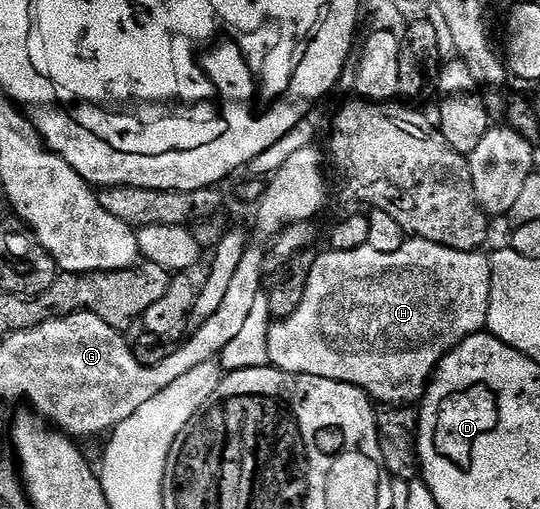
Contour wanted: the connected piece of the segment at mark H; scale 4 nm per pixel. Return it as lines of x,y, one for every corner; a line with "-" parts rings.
407,239
400,247
400,251
385,253
376,251
371,245
361,245
359,249
352,251
319,252
314,258
314,266
308,275
308,287
304,291
304,299
300,307
291,315
275,320
270,326
268,335
268,351
270,352
269,364
275,369
283,369
286,373
303,373
304,375
316,375
320,379
336,379
340,383
355,385
365,391
375,402
386,407
410,407
421,402
426,393
426,386
438,364
446,354
453,351
464,339
468,339
474,333
483,332
486,329
488,319
488,303
492,291
492,271
490,259
485,252
456,251
434,241
421,239

